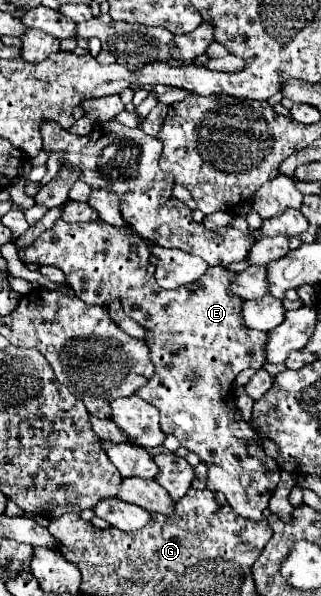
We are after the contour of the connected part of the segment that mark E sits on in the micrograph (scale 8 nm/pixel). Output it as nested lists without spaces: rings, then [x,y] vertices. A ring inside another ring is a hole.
[[[58,219],[52,229],[46,229],[36,241],[28,247],[18,247],[18,257],[22,263],[54,265],[64,271],[66,281],[72,285],[74,293],[86,305],[108,307],[112,299],[122,303],[122,309],[128,317],[140,323],[146,329],[144,341],[150,347],[150,359],[154,363],[154,377],[138,389],[138,397],[154,405],[160,411],[160,427],[164,433],[172,433],[182,447],[196,453],[202,463],[208,467],[210,491],[222,491],[234,511],[246,519],[264,519],[262,511],[268,507],[272,491],[280,481],[280,471],[258,451],[250,447],[250,425],[242,419],[240,409],[234,401],[234,379],[240,371],[262,367],[262,343],[266,343],[266,333],[242,327],[242,301],[234,299],[226,287],[236,273],[226,271],[224,267],[208,267],[208,271],[194,283],[178,287],[172,291],[162,291],[146,267],[150,265],[148,245],[132,235],[120,233],[108,223],[66,223]]]

